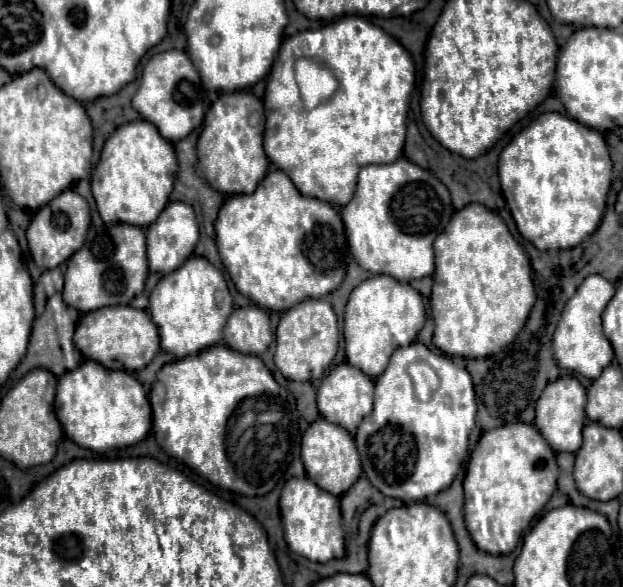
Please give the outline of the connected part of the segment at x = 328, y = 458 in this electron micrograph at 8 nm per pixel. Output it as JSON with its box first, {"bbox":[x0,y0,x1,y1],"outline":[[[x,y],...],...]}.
{"bbox":[302,417,362,495],"outline":[[[324,417],[316,419],[302,435],[302,463],[304,463],[306,475],[312,481],[316,481],[320,489],[328,489],[328,493],[332,495],[346,493],[362,475],[356,443],[352,435],[346,429],[340,429],[340,425],[332,425],[330,421],[324,421]]]}

